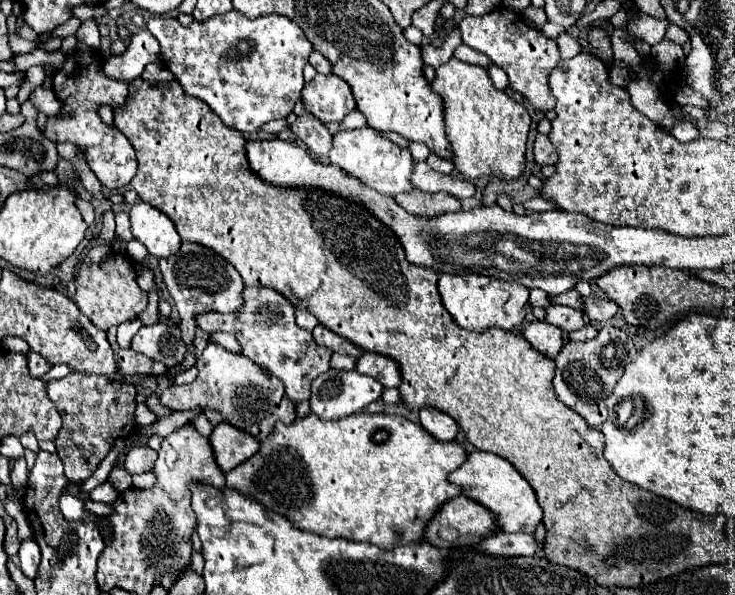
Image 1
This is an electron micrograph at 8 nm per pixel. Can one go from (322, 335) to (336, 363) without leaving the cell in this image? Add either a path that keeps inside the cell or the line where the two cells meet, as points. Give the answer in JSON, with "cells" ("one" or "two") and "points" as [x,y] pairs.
{"cells":"two","points":[[334,354],[343,354],[351,356],[352,358],[357,358]]}

